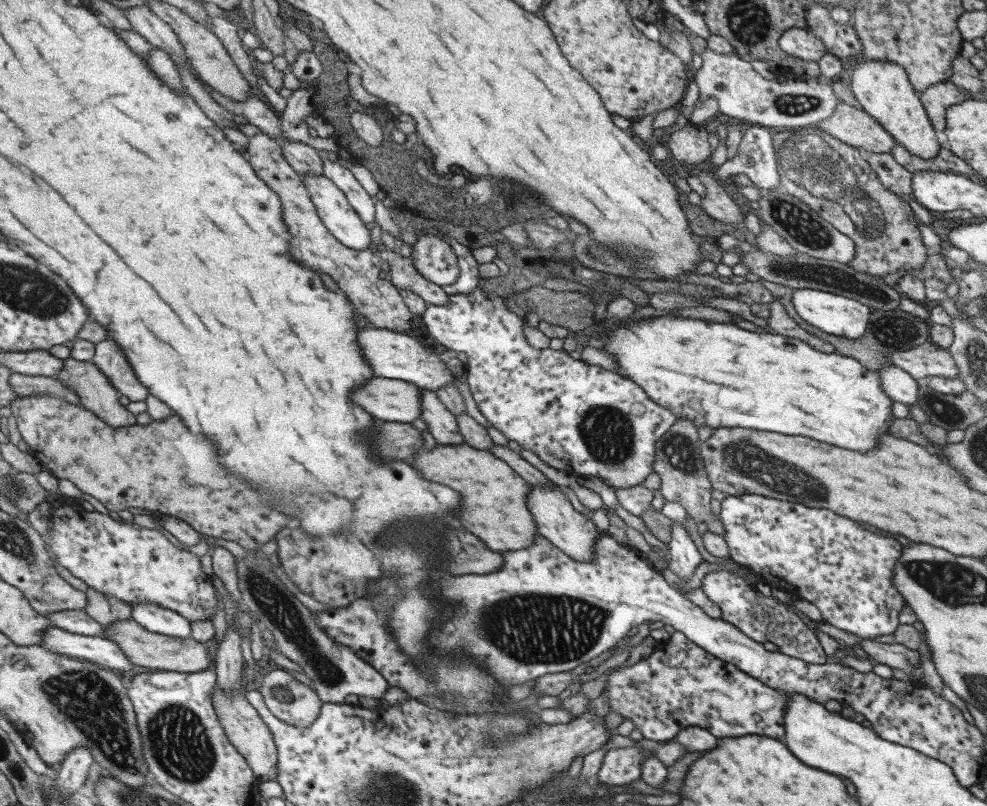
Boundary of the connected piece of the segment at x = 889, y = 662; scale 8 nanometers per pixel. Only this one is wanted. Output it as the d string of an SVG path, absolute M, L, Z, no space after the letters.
M863 639L858 645L875 663L885 664L891 669L896 668L908 673L920 664L919 652L905 648L899 643L885 644L875 642L873 639Z

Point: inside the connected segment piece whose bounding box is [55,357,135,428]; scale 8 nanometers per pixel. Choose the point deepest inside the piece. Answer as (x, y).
(85, 378)

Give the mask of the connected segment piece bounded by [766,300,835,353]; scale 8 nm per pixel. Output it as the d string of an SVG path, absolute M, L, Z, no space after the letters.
M778 300L768 303L769 318L766 319L767 325L773 330L773 334L799 339L804 344L810 345L811 348L823 353L835 353L833 346L823 340L805 332L797 326L797 322L791 320L783 305Z

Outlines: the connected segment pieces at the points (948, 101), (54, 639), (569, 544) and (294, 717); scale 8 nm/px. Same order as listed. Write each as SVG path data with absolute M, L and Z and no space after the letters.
M949 80L927 87L918 97L934 131L944 130L946 108L965 100L965 94Z
M52 624L42 634L42 644L52 652L71 658L91 661L102 667L125 672L133 668L121 649L105 636L85 636Z
M531 486L526 494L526 505L531 513L533 522L536 524L537 534L543 536L562 550L574 561L592 561L594 538L598 536L591 519L577 512L571 505L563 492L557 487Z
M270 671L262 676L256 689L269 712L291 726L305 728L319 716L322 702L317 693L295 680L289 672Z

